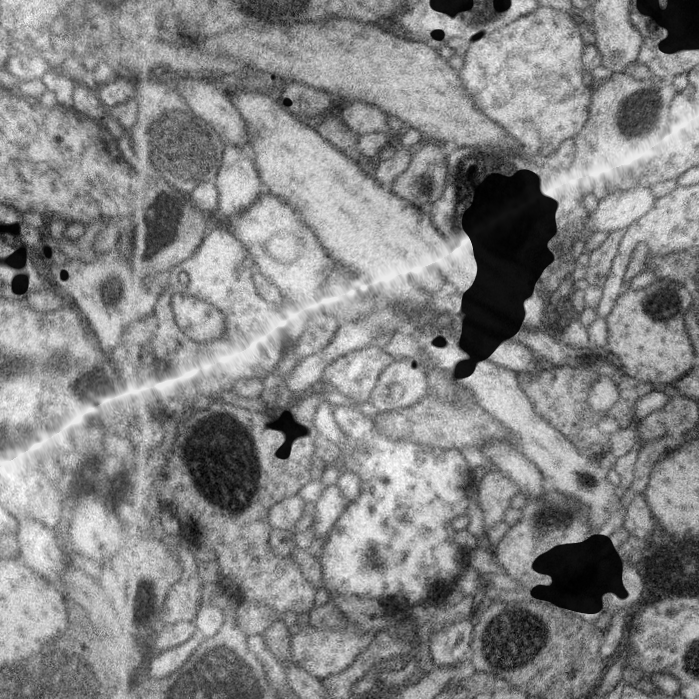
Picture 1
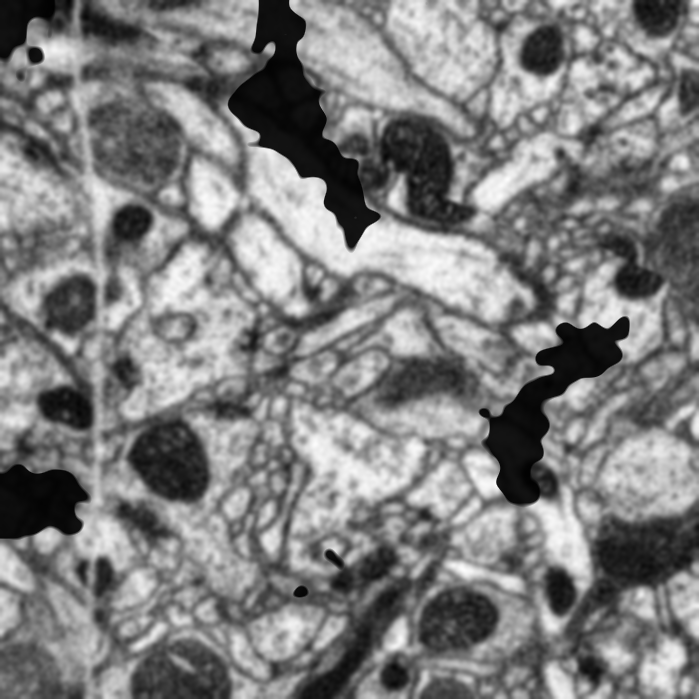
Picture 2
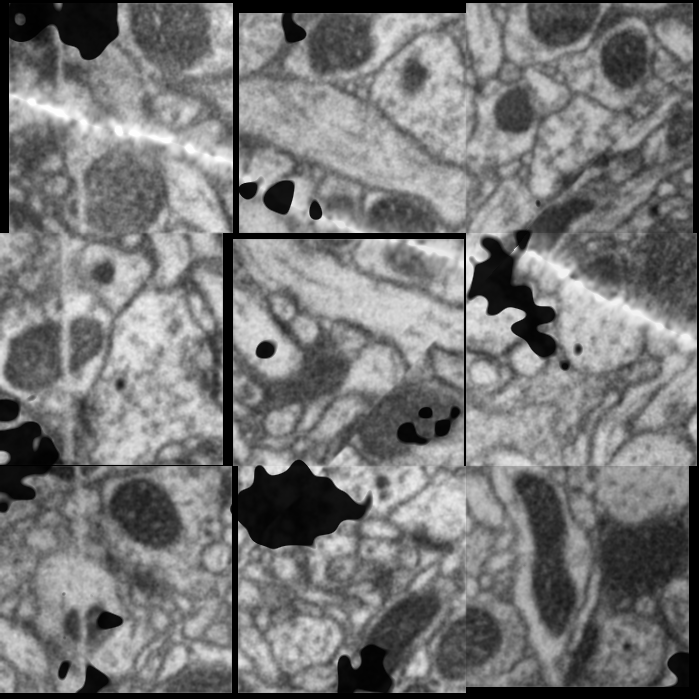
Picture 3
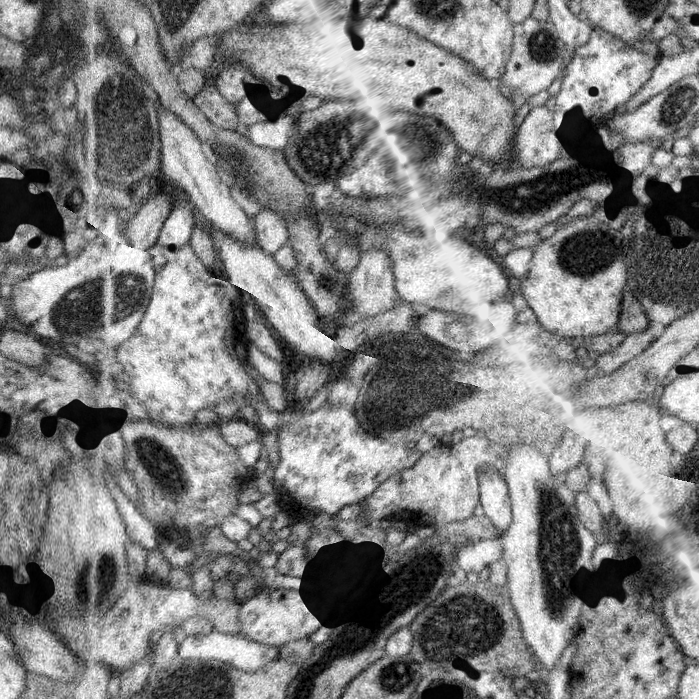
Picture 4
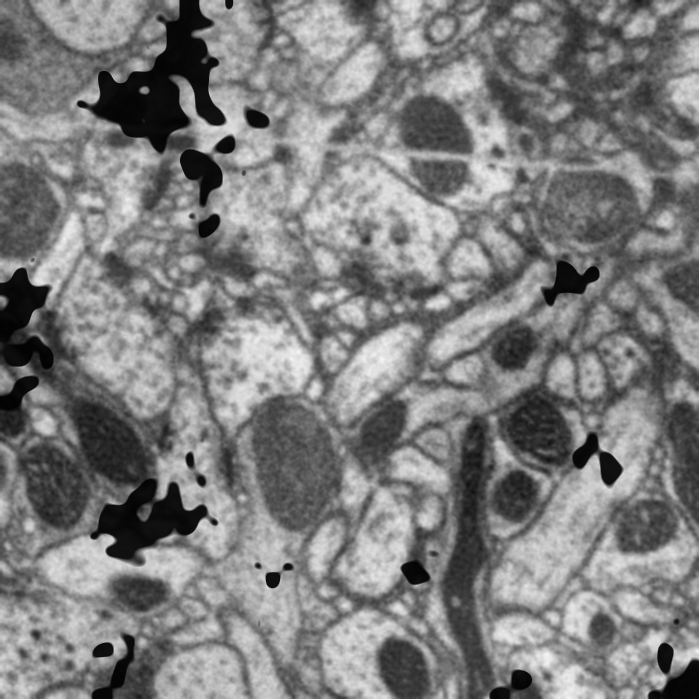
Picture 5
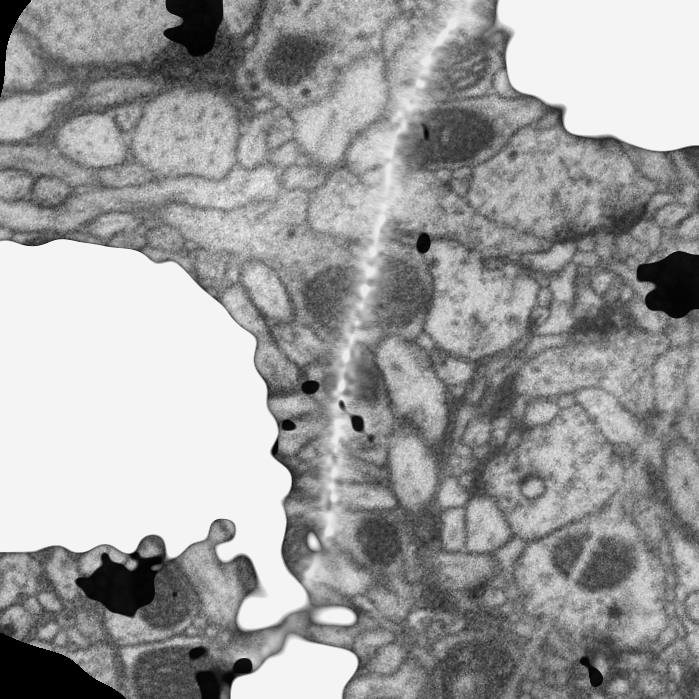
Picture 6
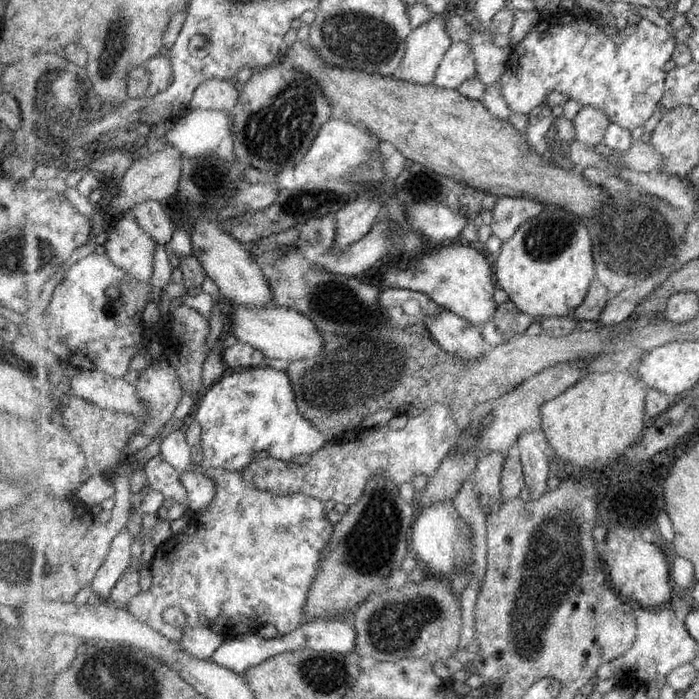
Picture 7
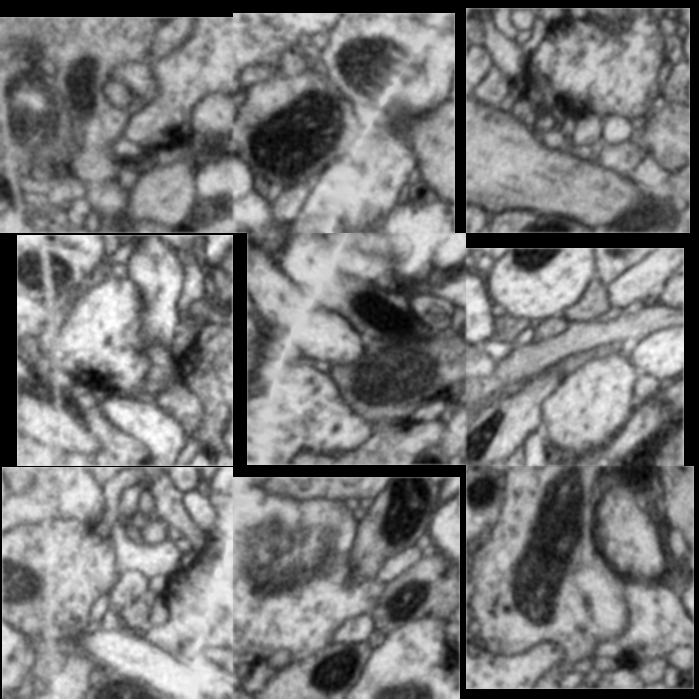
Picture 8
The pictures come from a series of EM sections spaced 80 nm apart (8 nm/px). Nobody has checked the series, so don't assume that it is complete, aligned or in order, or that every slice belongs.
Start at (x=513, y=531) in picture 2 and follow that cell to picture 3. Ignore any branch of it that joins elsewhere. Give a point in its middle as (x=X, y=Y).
(x=468, y=554)

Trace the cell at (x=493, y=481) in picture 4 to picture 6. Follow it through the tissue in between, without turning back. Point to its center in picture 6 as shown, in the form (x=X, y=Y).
(x=369, y=145)

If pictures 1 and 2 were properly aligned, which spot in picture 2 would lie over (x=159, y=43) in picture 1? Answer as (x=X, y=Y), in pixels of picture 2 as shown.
(x=91, y=42)

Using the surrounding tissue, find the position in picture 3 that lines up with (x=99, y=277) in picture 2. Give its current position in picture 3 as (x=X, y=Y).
(x=65, y=334)

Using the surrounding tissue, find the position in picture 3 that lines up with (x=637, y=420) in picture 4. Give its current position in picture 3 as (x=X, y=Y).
(x=669, y=452)

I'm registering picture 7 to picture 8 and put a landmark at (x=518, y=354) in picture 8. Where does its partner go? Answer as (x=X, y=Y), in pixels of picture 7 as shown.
(x=520, y=349)

